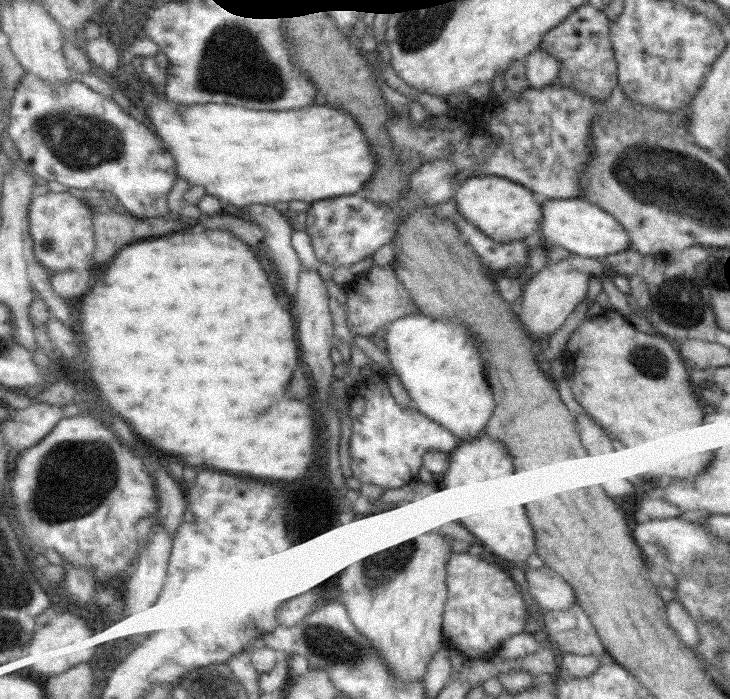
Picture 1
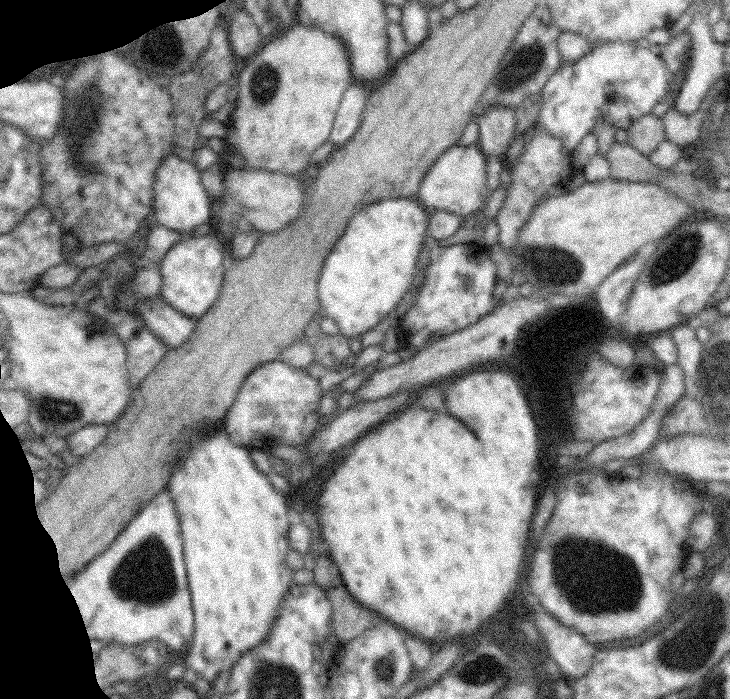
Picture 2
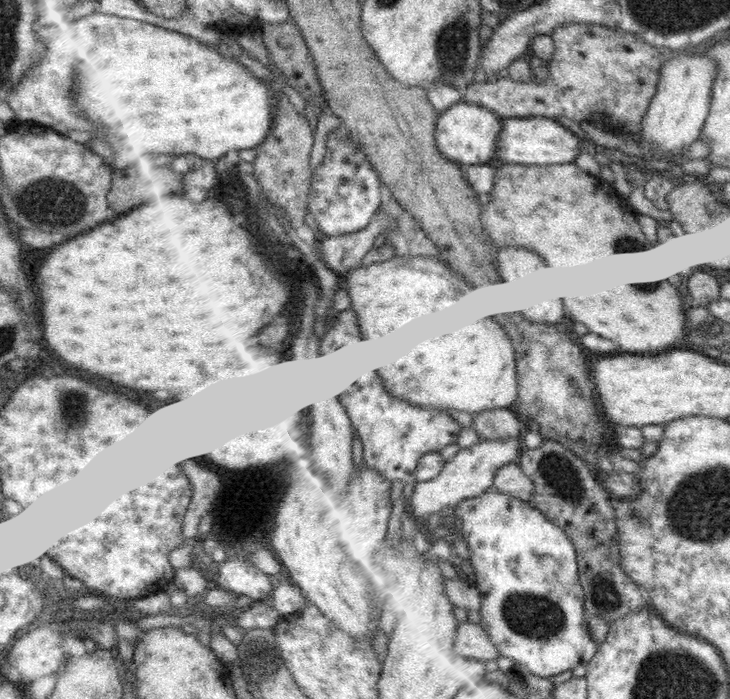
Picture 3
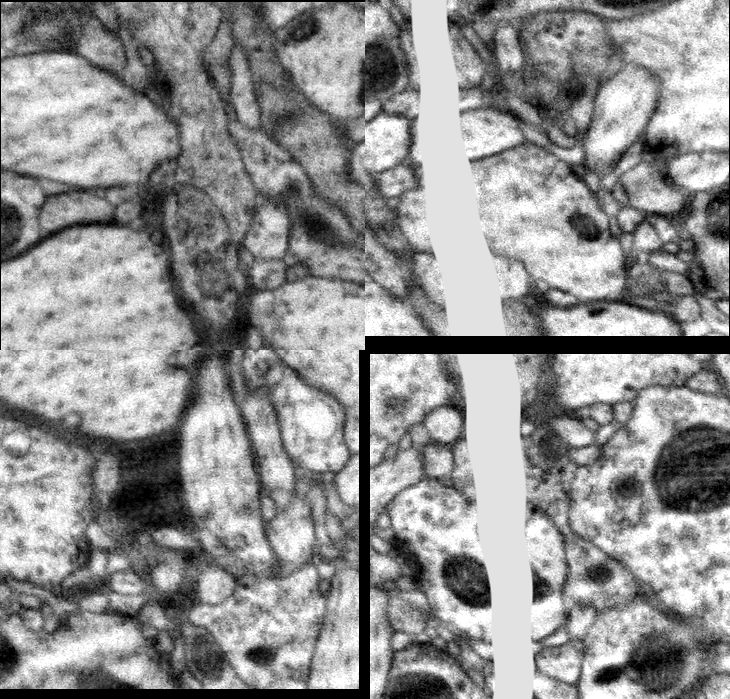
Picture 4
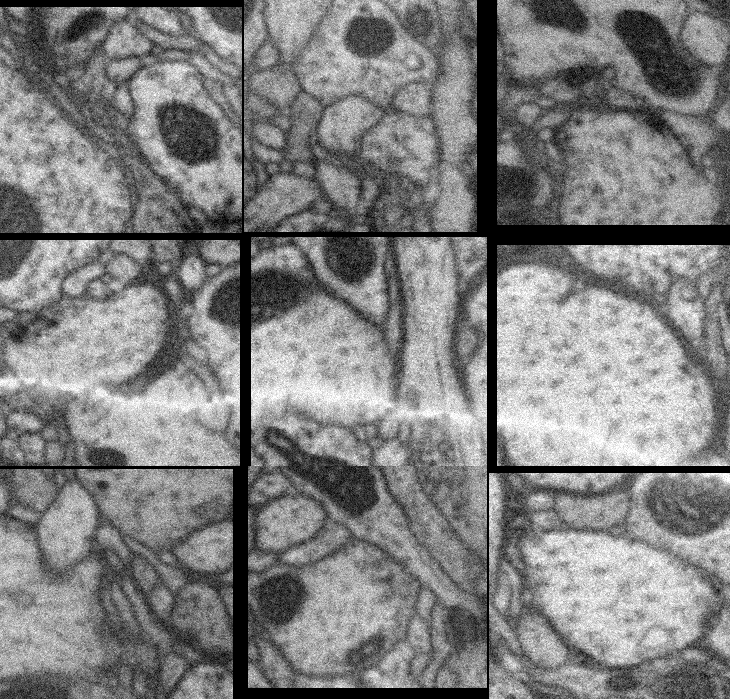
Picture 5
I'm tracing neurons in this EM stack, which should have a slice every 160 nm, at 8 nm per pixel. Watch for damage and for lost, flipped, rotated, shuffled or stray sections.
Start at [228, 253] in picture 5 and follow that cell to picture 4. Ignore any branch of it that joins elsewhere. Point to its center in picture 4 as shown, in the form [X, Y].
[437, 461]

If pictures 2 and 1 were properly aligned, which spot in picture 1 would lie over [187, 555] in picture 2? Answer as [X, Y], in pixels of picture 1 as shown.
[233, 113]

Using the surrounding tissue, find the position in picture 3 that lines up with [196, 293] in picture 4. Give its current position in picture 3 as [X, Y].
[262, 274]

